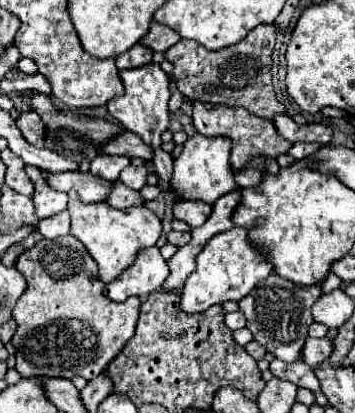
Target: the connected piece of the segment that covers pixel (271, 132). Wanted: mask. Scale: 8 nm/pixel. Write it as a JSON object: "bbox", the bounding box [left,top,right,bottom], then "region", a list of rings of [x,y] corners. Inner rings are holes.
{"bbox":[193,102,293,170],"region":[[[193,102],[193,124],[199,134],[205,136],[227,136],[233,140],[233,152],[231,152],[231,166],[241,170],[243,164],[249,162],[253,154],[265,154],[271,158],[277,158],[277,154],[287,152],[293,144],[285,138],[279,138],[279,132],[275,130],[275,124],[267,118],[259,118],[245,108],[229,108],[223,104],[203,104]]]}

